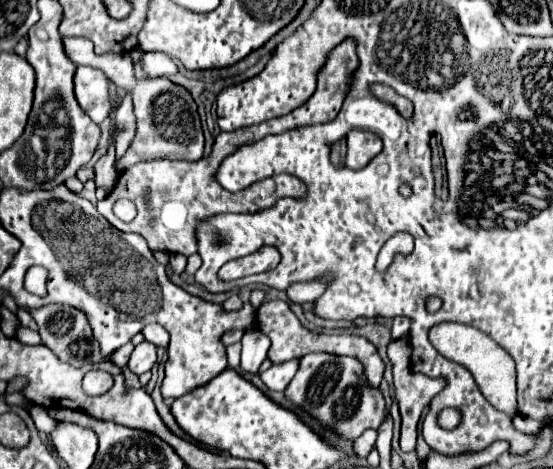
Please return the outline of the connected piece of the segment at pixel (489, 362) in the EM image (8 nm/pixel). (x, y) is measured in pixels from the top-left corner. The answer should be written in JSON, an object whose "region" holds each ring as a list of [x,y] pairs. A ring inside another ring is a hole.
{"region":[[[440,322],[440,324],[432,326],[428,336],[430,336],[432,346],[442,356],[446,356],[448,360],[454,360],[454,362],[466,366],[472,372],[472,376],[474,376],[480,392],[486,396],[486,400],[496,410],[504,412],[510,418],[516,416],[518,400],[515,362],[490,336],[484,336],[484,332],[480,332],[480,330],[472,328],[472,326],[454,324],[454,322]],[[480,366],[482,366],[482,370],[480,370]]]}

